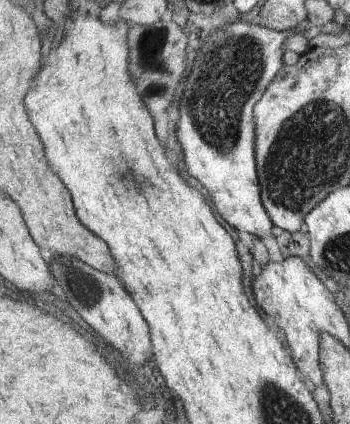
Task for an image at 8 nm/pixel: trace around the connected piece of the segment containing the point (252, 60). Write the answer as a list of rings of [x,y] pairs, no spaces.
[[[239,19],[222,26],[220,32],[216,32],[206,42],[200,56],[191,62],[180,99],[180,116],[176,122],[176,136],[180,138],[178,141],[190,175],[206,188],[219,214],[232,227],[249,230],[258,237],[270,237],[275,224],[262,200],[262,186],[257,168],[255,107],[278,72],[285,66],[282,56],[286,51],[282,49],[282,44],[293,34],[296,33],[292,30],[280,32],[261,23],[249,24]]]

